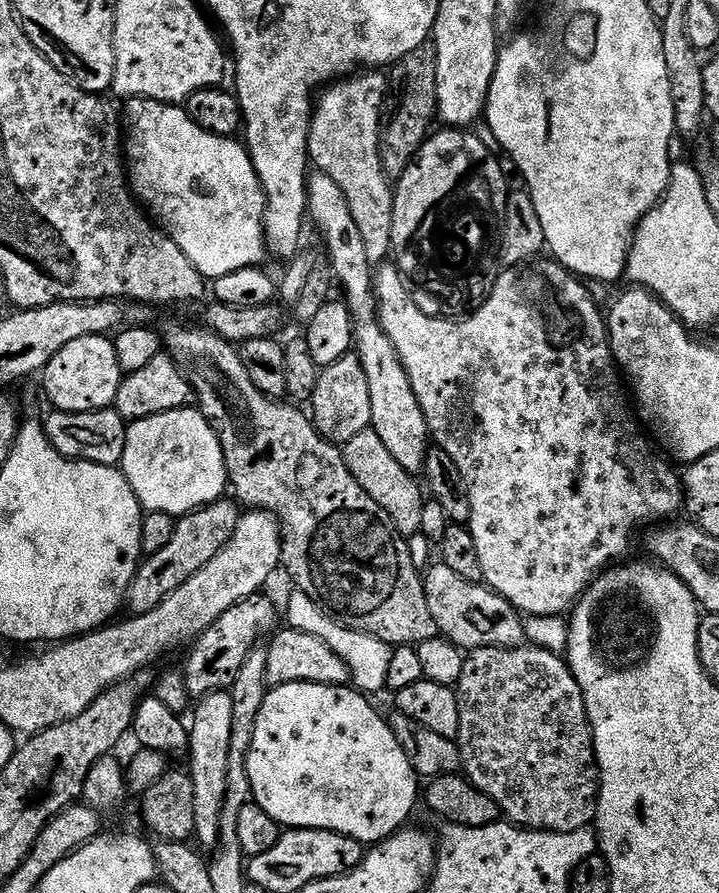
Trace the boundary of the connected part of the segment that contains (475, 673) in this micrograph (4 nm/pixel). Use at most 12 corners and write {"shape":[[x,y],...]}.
{"shape":[[492,664],[458,685],[463,775],[533,832],[597,819],[579,703]]}

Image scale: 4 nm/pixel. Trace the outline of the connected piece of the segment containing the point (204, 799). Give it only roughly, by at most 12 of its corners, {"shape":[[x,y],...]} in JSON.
{"shape":[[229,691],[205,693],[189,731],[196,829],[215,831],[228,794]]}

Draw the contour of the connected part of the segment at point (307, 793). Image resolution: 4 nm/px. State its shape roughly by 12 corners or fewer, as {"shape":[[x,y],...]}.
{"shape":[[265,691],[247,787],[281,829],[372,846],[417,769],[359,691]]}

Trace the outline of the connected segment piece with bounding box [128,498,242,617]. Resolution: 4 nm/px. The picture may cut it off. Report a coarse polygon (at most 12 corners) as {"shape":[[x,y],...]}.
{"shape":[[217,500],[175,521],[128,592],[154,610],[225,551],[242,515]]}

